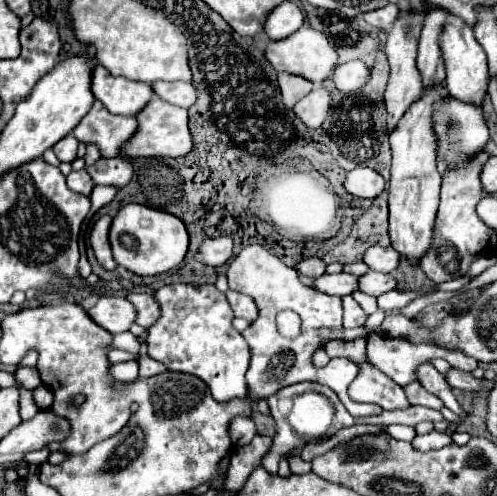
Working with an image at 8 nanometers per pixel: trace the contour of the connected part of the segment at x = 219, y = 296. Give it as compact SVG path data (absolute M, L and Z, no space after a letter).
M169 284L155 292L155 300L161 306L161 316L149 328L149 356L163 362L167 370L179 370L201 378L217 402L235 398L247 400L249 388L245 372L249 368L251 352L245 338L231 324L233 310L225 294L211 284L199 288L193 288L191 284Z

